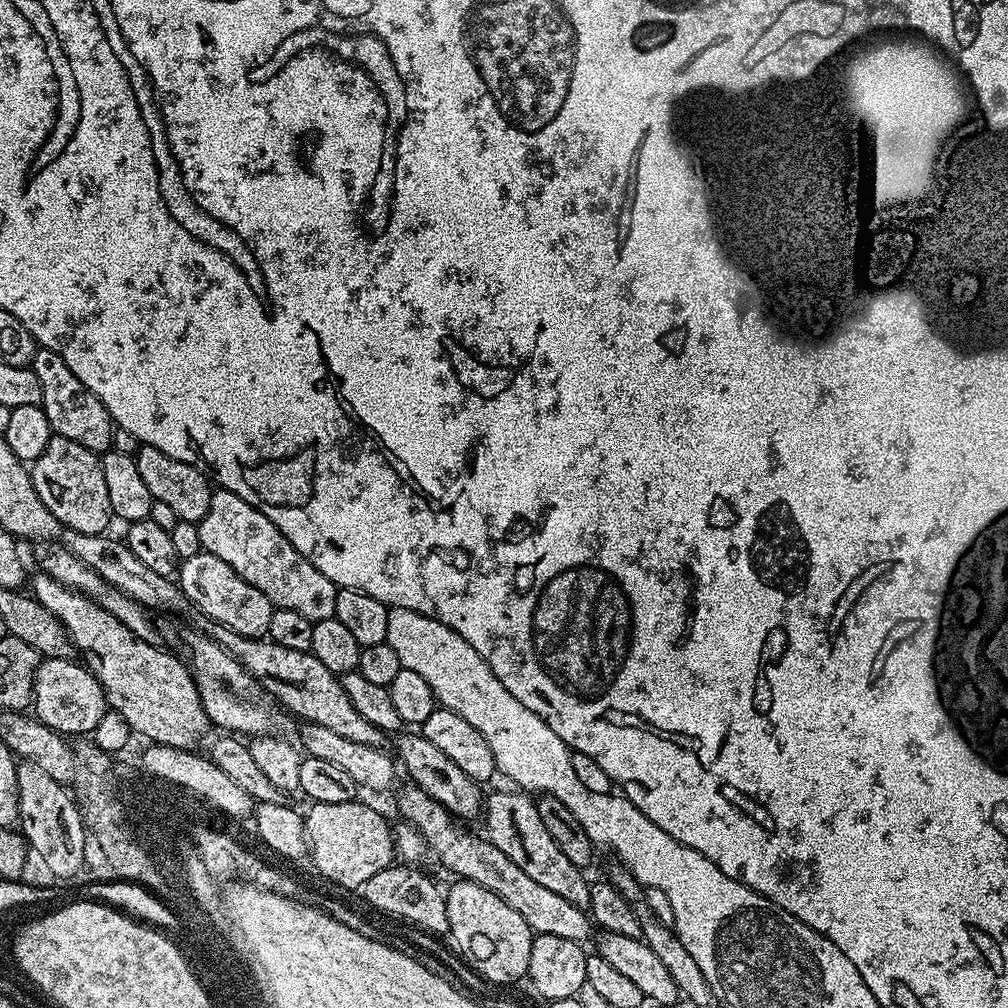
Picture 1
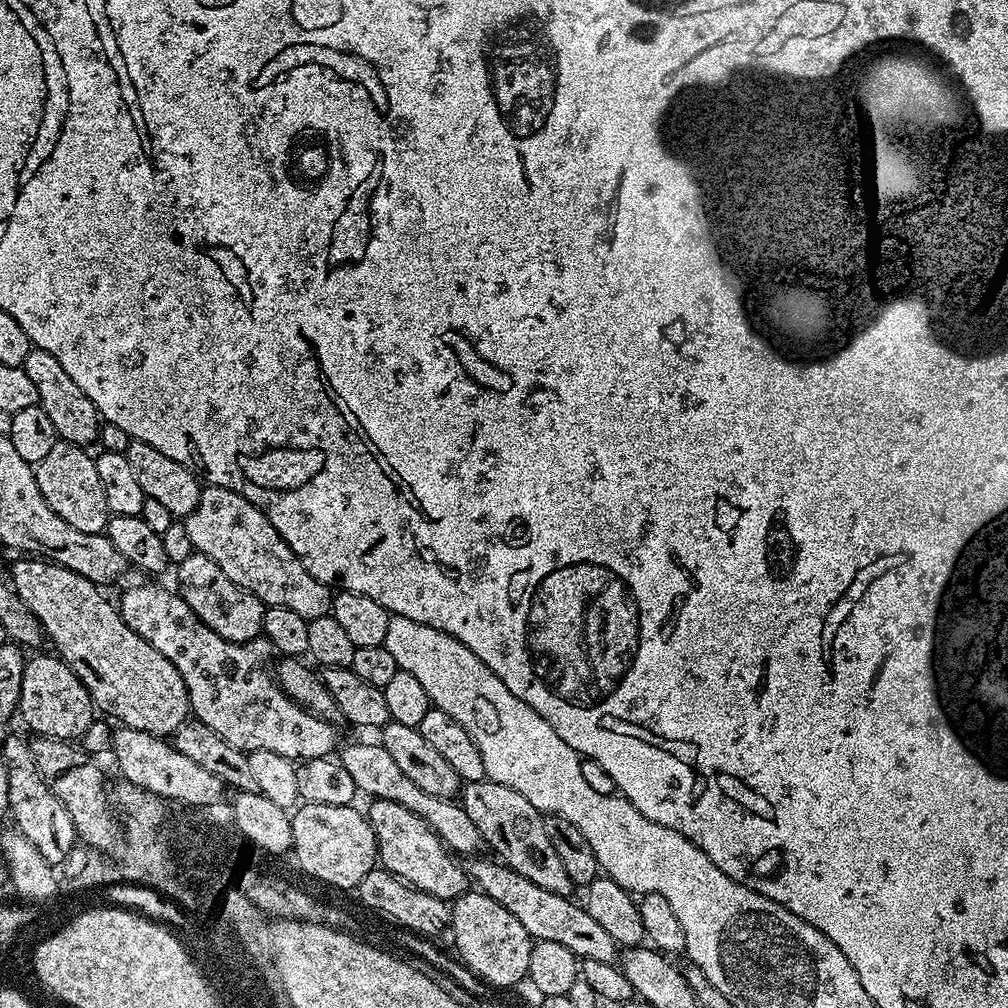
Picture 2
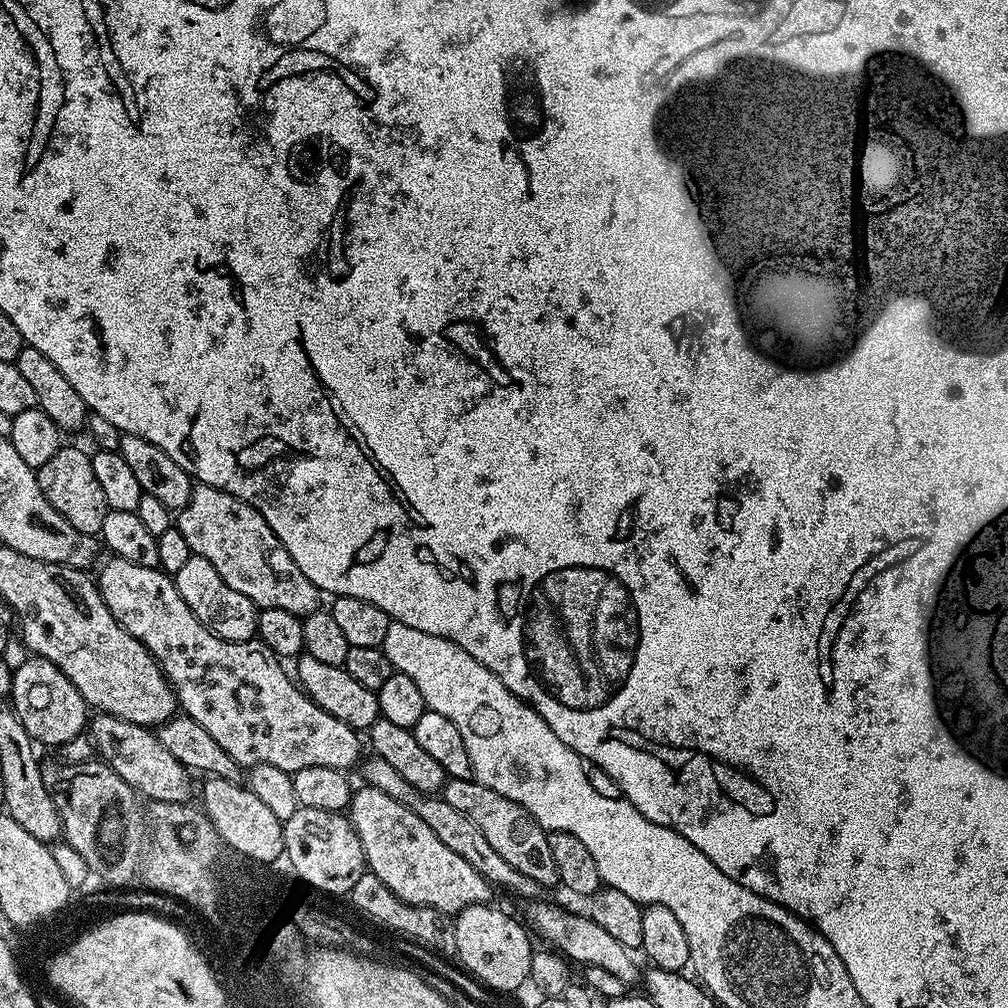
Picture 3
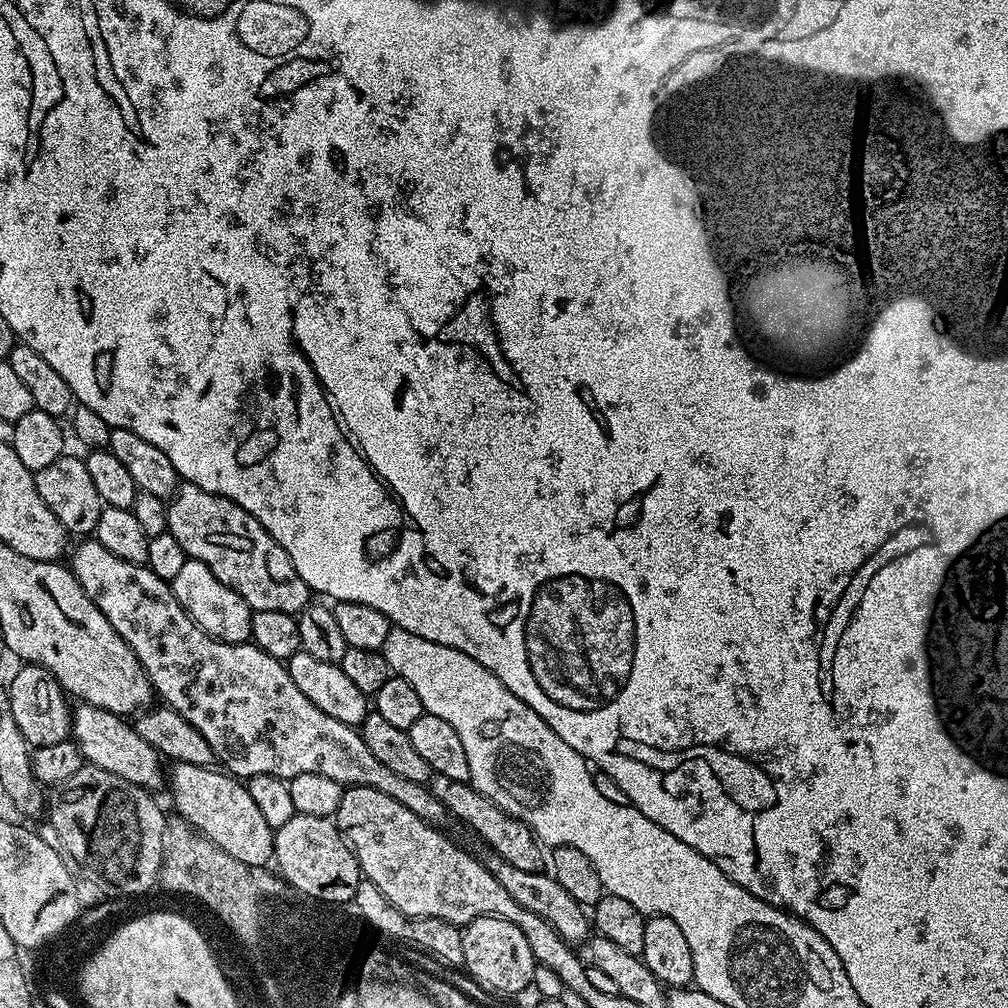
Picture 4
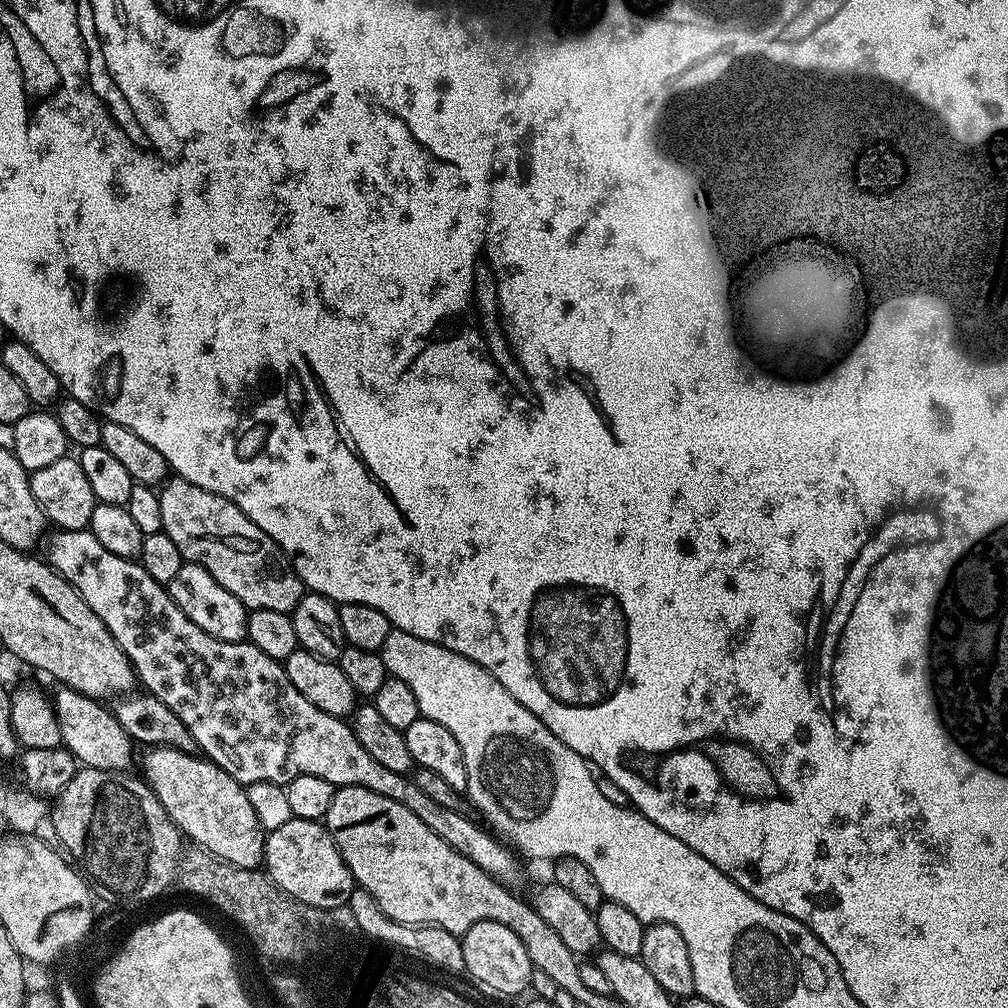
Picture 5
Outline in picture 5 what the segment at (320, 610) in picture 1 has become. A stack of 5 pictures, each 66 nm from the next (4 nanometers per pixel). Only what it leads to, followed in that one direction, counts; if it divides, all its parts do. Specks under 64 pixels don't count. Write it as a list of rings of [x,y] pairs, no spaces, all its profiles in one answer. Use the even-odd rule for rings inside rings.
[[[173,475],[159,489],[164,533],[189,564],[201,564],[234,598],[251,610],[278,610],[291,613],[306,589],[284,551],[274,543],[234,502],[194,486],[181,476]]]

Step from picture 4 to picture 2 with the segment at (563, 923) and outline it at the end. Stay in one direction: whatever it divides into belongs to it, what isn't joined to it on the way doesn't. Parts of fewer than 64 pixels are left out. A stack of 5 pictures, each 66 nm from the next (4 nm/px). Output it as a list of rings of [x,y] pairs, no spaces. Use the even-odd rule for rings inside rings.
[[[348,744],[343,748],[344,745],[339,749],[338,759],[342,766],[346,766],[350,778],[354,778],[357,793],[364,795],[365,792],[372,800],[389,800],[398,802],[398,806],[406,806],[406,810],[418,814],[418,818],[427,822],[433,834],[457,857],[476,858],[483,853],[480,851],[485,851],[482,834],[478,826],[474,826],[470,814],[466,814],[463,803],[426,794],[426,790],[422,790],[415,782],[410,782],[406,774],[402,774],[402,769],[394,763],[394,757],[384,749],[383,744]]]

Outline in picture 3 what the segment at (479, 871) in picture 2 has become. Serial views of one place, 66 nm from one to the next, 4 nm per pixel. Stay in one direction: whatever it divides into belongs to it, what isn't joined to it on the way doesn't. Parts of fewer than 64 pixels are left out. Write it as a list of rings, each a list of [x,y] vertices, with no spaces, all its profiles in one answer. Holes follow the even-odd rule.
[[[544,898],[531,901],[527,907],[528,909],[524,912],[525,917],[523,916],[527,927],[537,937],[540,935],[548,943],[545,945],[551,946],[555,951],[563,954],[573,965],[601,967],[607,973],[614,974],[614,977],[620,979],[627,986],[632,986],[635,980],[637,983],[641,979],[641,969],[636,969],[630,949],[622,946],[622,942],[615,940],[607,930],[602,930],[602,926],[598,926],[598,922],[594,922],[591,915],[579,916],[576,912],[563,912],[558,905],[547,904]]]

